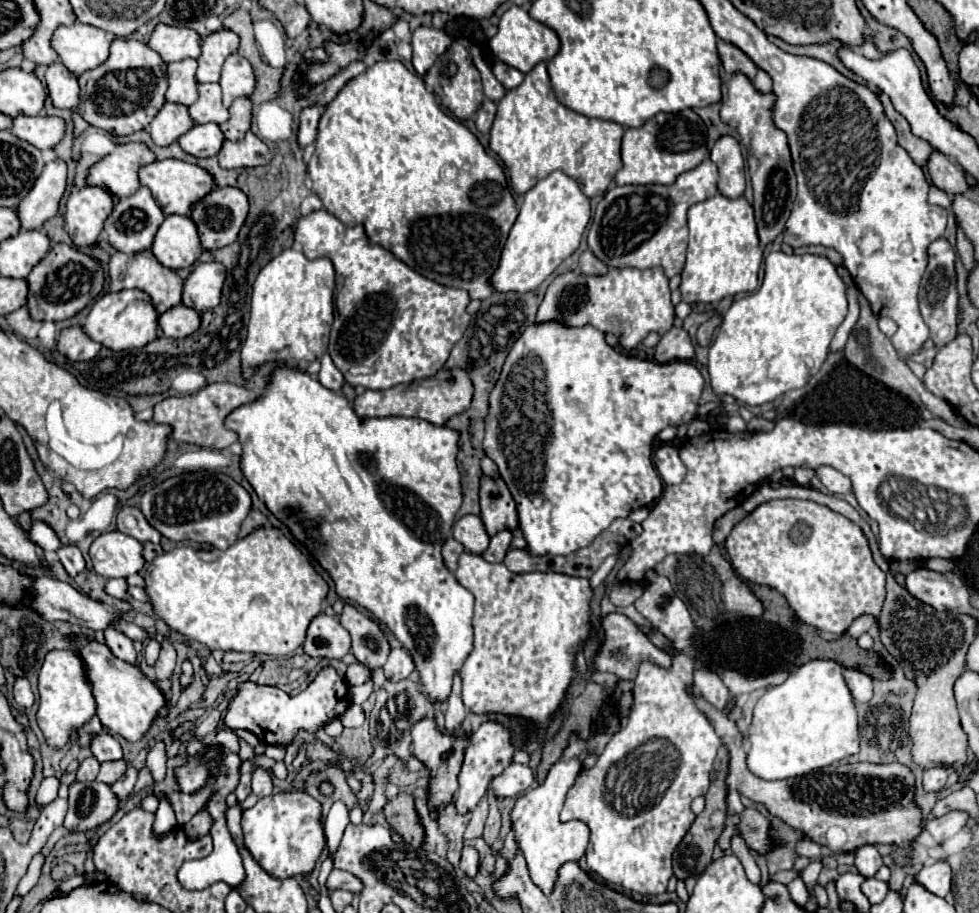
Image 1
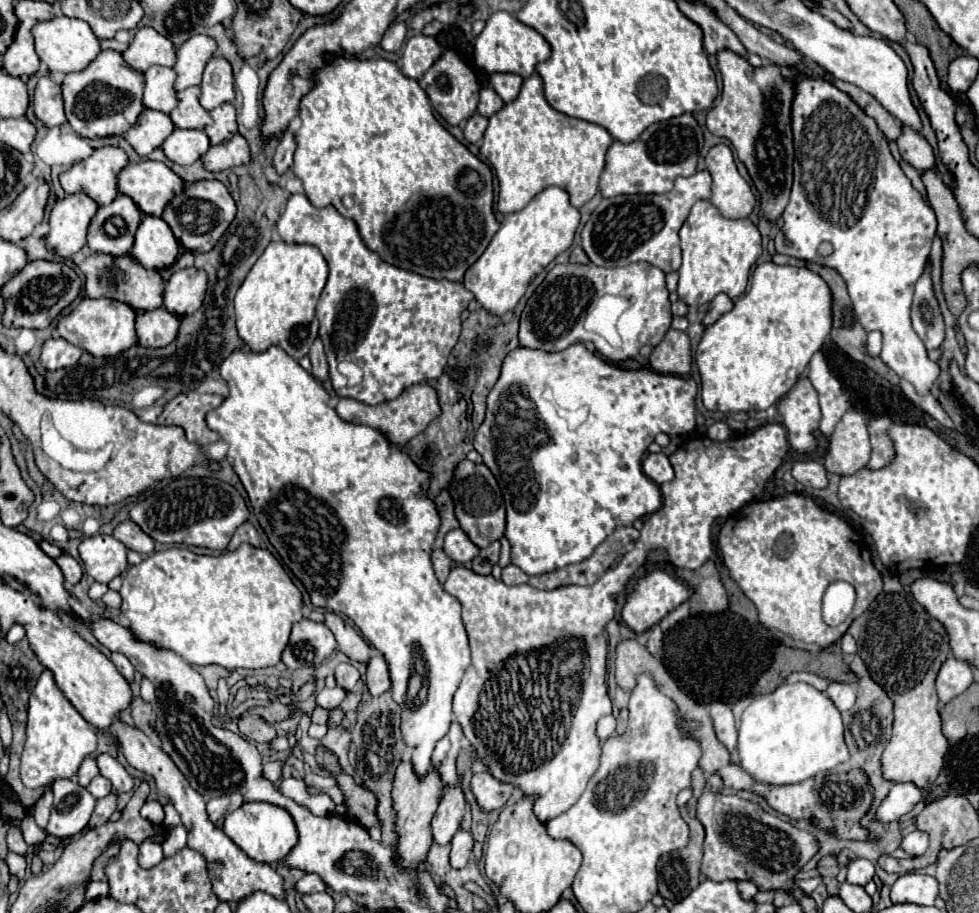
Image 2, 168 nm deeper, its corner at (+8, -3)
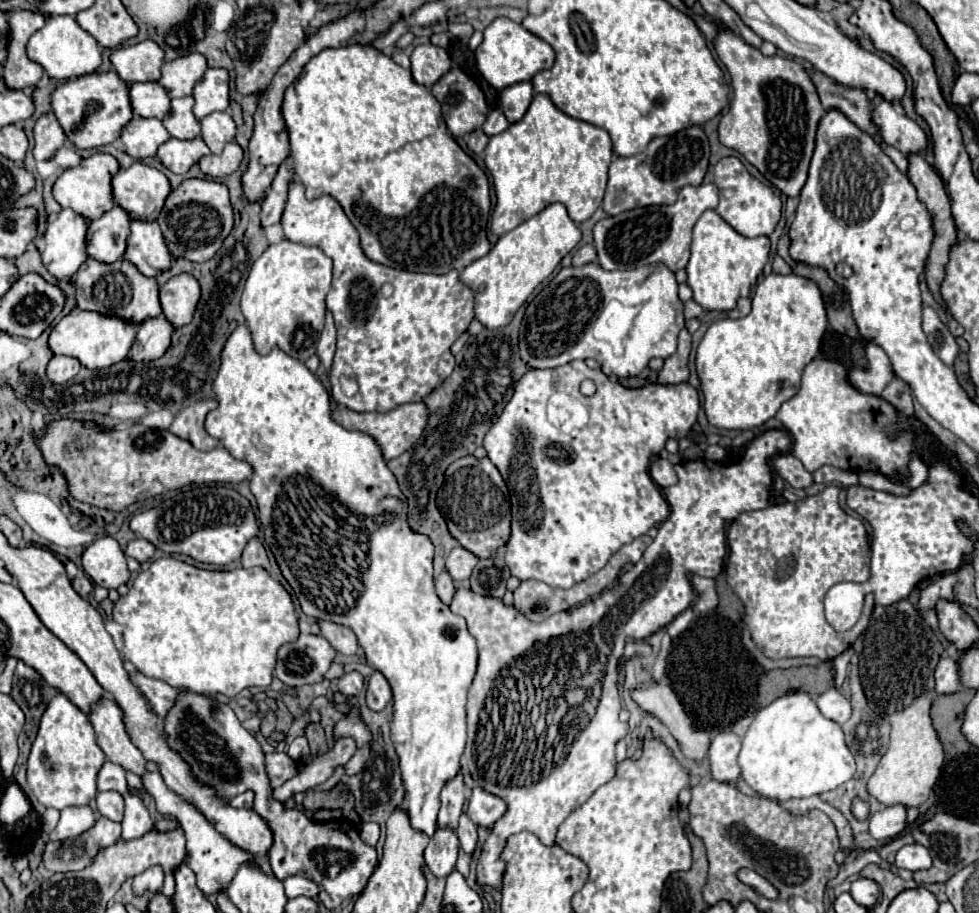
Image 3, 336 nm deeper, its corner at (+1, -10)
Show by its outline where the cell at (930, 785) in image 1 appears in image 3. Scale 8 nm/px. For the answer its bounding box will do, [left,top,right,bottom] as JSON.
[869,805,907,841]

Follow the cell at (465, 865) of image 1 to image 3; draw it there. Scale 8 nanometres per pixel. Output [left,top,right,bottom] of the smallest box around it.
[457,813,477,855]

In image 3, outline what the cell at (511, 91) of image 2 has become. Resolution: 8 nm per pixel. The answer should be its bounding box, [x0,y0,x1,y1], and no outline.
[501,81,533,123]

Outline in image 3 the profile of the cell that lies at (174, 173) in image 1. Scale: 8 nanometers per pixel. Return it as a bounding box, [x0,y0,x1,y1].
[111,163,171,221]

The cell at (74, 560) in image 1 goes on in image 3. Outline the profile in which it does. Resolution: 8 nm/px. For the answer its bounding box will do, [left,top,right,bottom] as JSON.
[73,571,93,599]

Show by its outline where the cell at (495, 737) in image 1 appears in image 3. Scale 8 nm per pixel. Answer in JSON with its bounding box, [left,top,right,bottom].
[425,827,459,877]

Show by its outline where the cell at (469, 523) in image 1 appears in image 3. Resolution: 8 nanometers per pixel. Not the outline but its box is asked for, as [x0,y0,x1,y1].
[445,545,479,581]

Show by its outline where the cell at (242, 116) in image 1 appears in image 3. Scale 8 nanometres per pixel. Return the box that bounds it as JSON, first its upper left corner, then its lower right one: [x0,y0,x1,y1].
[201,113,237,153]

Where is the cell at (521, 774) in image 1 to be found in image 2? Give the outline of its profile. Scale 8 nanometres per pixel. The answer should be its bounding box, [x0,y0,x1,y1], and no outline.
[470,772,514,812]

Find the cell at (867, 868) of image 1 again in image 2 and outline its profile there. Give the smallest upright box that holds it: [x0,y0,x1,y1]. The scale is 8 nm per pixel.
[848,860,874,886]

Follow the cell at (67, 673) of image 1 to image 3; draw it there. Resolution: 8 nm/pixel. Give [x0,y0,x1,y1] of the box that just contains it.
[27,693,105,807]

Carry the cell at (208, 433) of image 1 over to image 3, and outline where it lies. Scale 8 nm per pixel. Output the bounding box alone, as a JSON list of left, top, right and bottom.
[169,399,219,451]

